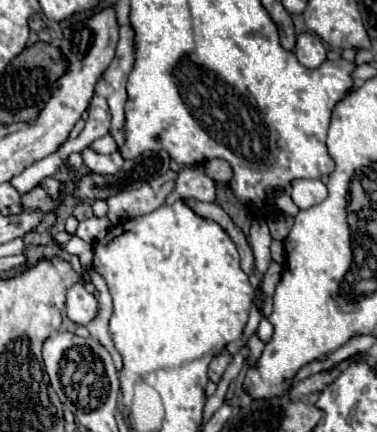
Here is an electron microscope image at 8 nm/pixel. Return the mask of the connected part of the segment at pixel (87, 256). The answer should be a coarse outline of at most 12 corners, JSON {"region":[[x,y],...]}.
{"region":[[77,236],[59,243],[62,250],[79,257],[84,273],[93,259],[93,245]]}

